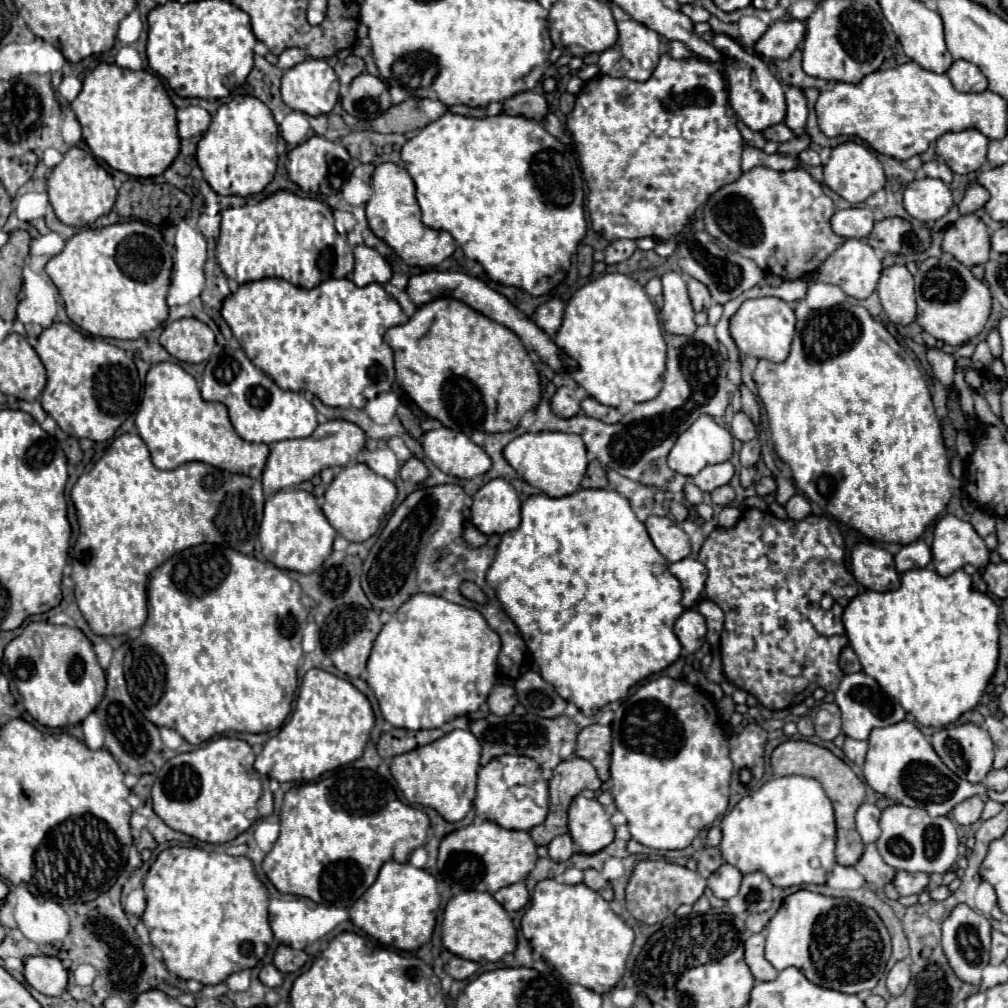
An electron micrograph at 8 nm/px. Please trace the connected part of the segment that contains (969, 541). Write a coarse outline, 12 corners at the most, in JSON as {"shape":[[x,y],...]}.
{"shape":[[943,515],[931,541],[933,569],[947,577],[985,567],[989,551],[971,523]]}

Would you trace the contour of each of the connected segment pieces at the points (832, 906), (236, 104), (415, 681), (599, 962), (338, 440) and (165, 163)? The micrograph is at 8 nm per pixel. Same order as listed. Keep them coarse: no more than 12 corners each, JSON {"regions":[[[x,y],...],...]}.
{"regions":[[[801,889],[765,957],[841,993],[871,991],[891,937],[871,907]],[[253,95],[223,103],[197,143],[219,195],[253,195],[277,167],[277,123]],[[419,593],[393,613],[367,685],[393,727],[479,709],[499,635]],[[583,883],[535,885],[533,951],[601,995],[621,981],[633,929]],[[349,421],[271,445],[261,481],[277,493],[323,467],[345,467],[365,445]],[[101,63],[71,109],[91,153],[133,177],[179,153],[161,79]]]}

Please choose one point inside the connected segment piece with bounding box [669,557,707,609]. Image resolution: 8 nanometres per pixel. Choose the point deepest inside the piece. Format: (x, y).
(692, 575)

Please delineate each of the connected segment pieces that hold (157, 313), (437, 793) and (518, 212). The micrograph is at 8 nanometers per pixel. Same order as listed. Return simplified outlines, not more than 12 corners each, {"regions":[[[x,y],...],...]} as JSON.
{"regions":[[[143,221],[45,265],[69,319],[139,339],[167,319],[171,245]],[[455,729],[393,757],[407,803],[461,821],[481,747]],[[445,113],[403,145],[423,223],[545,295],[587,231],[539,121]]]}

